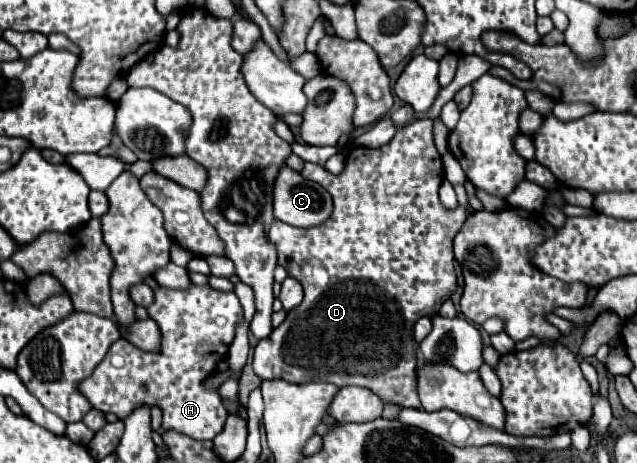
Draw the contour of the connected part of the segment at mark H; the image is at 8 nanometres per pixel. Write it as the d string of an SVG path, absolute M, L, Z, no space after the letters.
M192 285L190 291L174 291L174 289L158 287L154 289L154 295L156 299L154 299L154 305L148 307L148 313L150 313L150 319L154 319L162 327L164 339L162 339L160 351L156 355L148 355L146 351L134 347L130 341L118 339L118 343L110 347L102 363L94 369L94 373L80 383L80 391L90 399L94 409L104 413L114 413L120 419L124 419L140 403L146 403L150 407L158 405L164 413L160 433L164 429L176 429L184 435L190 435L192 439L202 439L202 441L214 439L222 431L228 413L224 409L220 395L216 391L204 389L202 381L214 375L216 363L226 357L228 347L236 337L236 327L242 325L244 321L242 305L234 293L222 293L222 291L214 291L212 287L198 287L198 285Z

